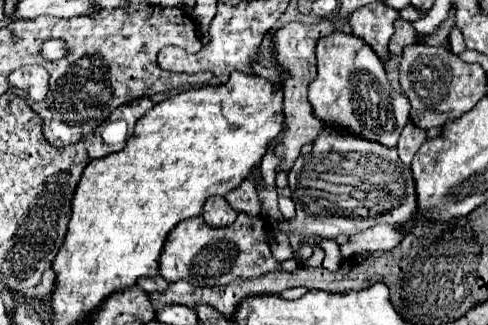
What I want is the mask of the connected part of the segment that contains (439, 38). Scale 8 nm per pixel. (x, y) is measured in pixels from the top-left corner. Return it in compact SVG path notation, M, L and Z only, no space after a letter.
M448 16L448 20L438 28L436 34L432 34L430 38L420 36L418 42L428 42L428 44L448 44L448 32L450 32L452 26L454 26L454 16Z

